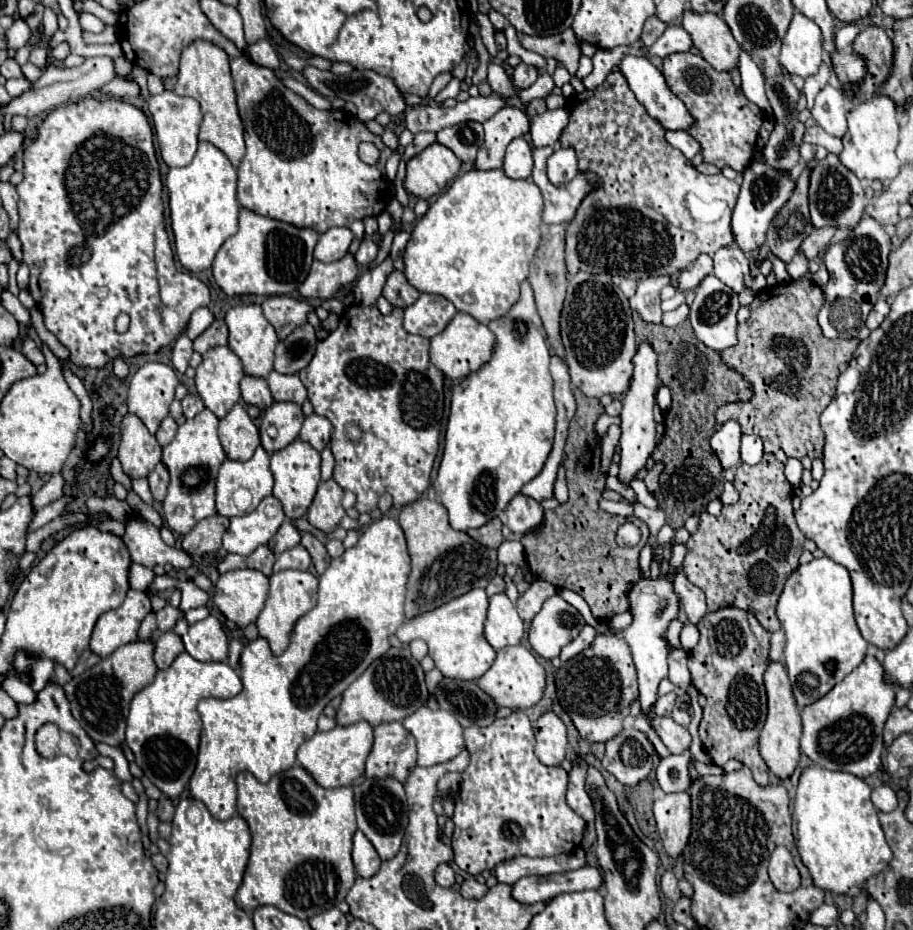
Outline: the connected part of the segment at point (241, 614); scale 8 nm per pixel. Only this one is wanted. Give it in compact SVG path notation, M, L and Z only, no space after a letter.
M243 568L243 570L233 570L233 572L227 572L227 574L219 576L219 580L215 584L213 600L215 600L217 608L223 612L225 618L233 620L239 628L245 628L247 624L257 620L259 612L265 606L267 594L269 594L269 578L261 572L257 572L257 570Z

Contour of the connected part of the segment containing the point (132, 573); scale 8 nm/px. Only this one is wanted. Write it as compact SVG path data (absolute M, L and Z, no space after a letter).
M133 564L129 570L129 586L135 590L147 590L147 586L155 580L155 572L147 566L141 564Z

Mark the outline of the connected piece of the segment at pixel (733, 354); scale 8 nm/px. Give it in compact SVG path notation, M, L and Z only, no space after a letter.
M807 278L771 286L769 290L759 292L749 306L751 316L745 324L737 328L737 344L733 348L725 348L725 352L719 352L721 360L729 368L737 370L753 384L755 396L749 402L721 406L717 410L717 422L725 424L727 420L737 420L743 434L757 434L763 438L765 453L775 454L778 450L783 450L788 457L797 460L805 456L809 456L811 460L823 456L825 434L821 432L819 416L829 406L831 394L835 394L841 366L847 366L847 362L853 358L855 348L859 346L857 340L827 340L821 334L821 328L817 324L817 312L821 310L823 302L823 290Z

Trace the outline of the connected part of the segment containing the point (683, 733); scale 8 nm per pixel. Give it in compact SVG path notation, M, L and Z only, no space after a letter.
M655 716L651 726L655 728L655 732L659 734L659 738L669 748L671 754L681 754L681 752L689 750L691 734L685 726L673 722L671 718L661 718L661 716Z

